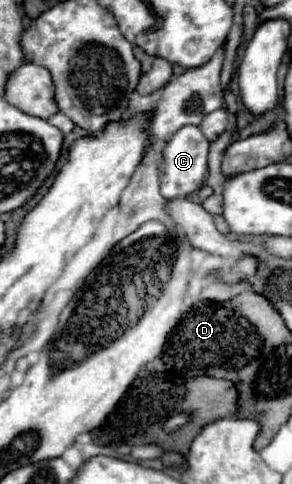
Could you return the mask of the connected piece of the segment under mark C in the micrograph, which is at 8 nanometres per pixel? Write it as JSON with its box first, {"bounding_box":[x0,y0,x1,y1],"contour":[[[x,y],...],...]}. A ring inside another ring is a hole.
{"bounding_box":[159,125,211,199],"contour":[[[185,125],[183,129],[171,135],[171,139],[167,141],[161,153],[161,163],[159,163],[159,183],[161,183],[161,195],[165,195],[165,199],[185,197],[203,187],[203,181],[207,177],[209,145],[211,143],[203,137],[201,129],[195,125]]]}

